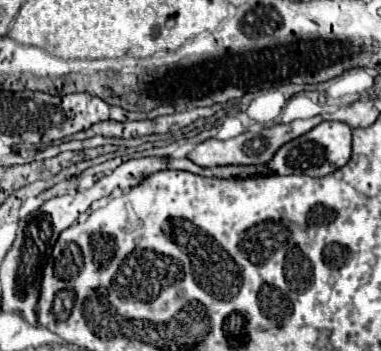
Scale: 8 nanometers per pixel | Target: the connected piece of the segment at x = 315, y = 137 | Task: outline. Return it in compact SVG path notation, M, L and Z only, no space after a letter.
M322 121L318 127L310 129L306 135L300 135L298 139L292 139L290 143L284 143L266 167L274 171L276 175L290 175L290 173L304 173L310 177L324 177L338 167L346 165L352 153L352 129L346 123L338 121Z

